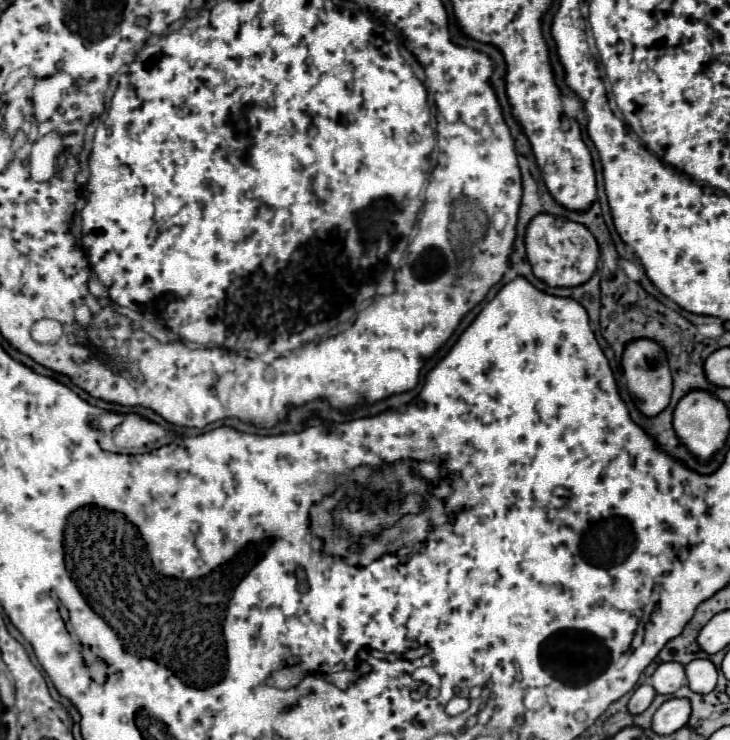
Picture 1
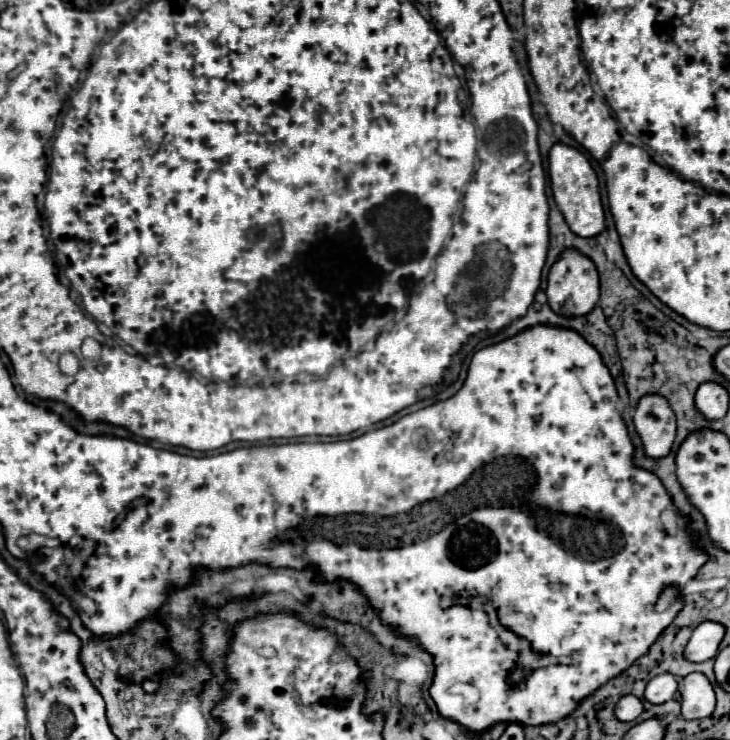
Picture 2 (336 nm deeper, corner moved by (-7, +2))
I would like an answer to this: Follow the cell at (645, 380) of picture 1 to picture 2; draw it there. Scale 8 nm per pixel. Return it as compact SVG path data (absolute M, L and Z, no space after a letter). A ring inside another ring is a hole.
M645 394L637 404L633 422L647 456L663 458L669 454L675 440L675 412L667 398L659 394Z

